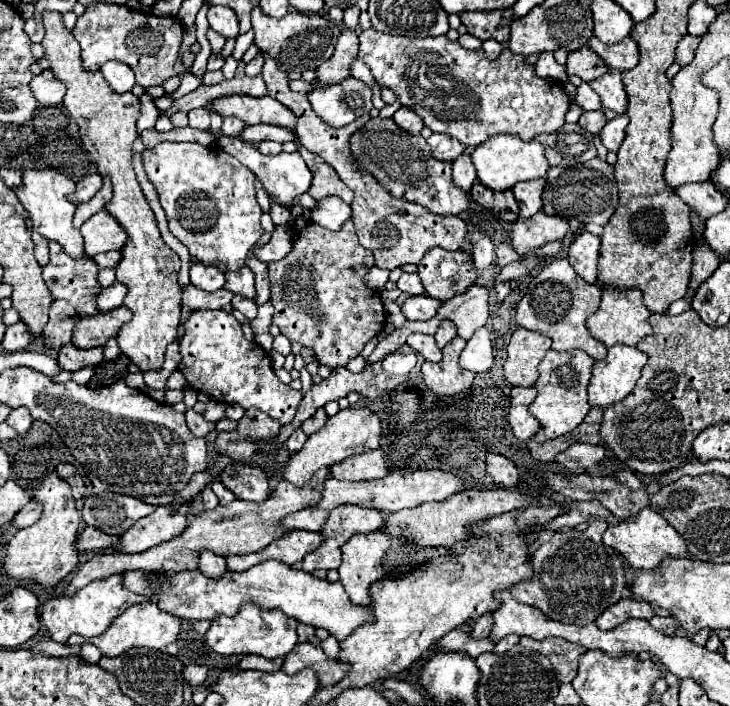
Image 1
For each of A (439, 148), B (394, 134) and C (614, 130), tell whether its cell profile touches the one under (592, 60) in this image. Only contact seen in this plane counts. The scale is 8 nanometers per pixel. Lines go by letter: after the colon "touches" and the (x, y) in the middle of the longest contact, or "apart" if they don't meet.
A: apart
B: apart
C: apart

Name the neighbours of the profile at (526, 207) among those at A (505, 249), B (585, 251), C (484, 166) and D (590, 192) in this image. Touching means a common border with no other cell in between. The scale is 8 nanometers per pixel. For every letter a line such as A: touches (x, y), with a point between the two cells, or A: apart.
A: apart
B: apart
C: touches (526, 180)
D: touches (542, 194)

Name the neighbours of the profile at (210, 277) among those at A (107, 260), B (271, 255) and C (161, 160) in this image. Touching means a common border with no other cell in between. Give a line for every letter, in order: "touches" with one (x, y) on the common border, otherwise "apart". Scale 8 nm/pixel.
A: apart
B: apart
C: touches (205, 263)

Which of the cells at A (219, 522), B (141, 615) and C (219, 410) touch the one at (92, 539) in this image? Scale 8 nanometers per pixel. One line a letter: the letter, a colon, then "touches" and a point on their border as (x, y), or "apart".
A: touches (102, 551)
B: apart
C: apart

